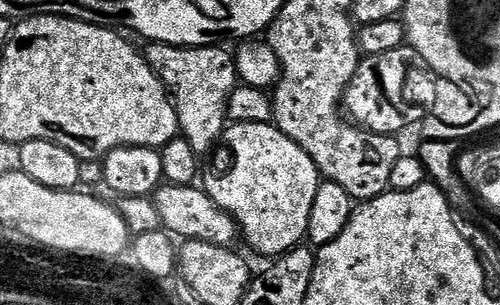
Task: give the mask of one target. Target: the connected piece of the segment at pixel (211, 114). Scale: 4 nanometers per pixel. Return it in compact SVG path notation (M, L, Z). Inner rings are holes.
M152 42L147 47L142 53L172 98L180 123L179 135L190 142L196 152L211 153L224 135L228 99L238 86L233 53L221 46L179 48L173 44Z

